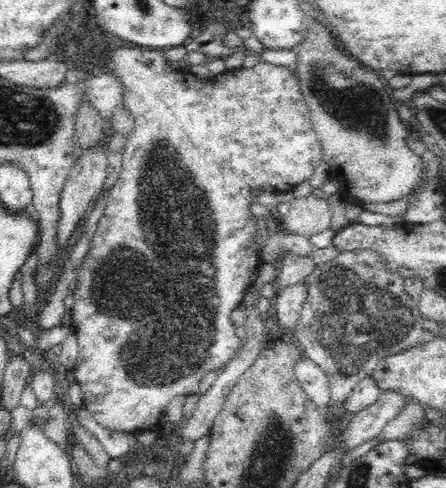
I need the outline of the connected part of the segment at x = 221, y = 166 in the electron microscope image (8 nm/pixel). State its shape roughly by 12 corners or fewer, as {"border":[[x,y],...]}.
{"border":[[55,58],[136,131],[66,320],[104,428],[171,429],[243,345],[251,190],[323,160],[299,80]]}

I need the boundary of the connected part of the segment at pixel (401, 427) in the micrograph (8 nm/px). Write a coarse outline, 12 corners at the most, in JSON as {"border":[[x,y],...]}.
{"border":[[408,398],[401,412],[381,430],[384,441],[403,440],[426,423],[427,409]]}

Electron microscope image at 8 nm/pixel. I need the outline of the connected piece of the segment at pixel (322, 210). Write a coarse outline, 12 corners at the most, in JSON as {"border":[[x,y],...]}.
{"border":[[296,198],[281,216],[284,233],[308,239],[330,227],[327,200]]}

